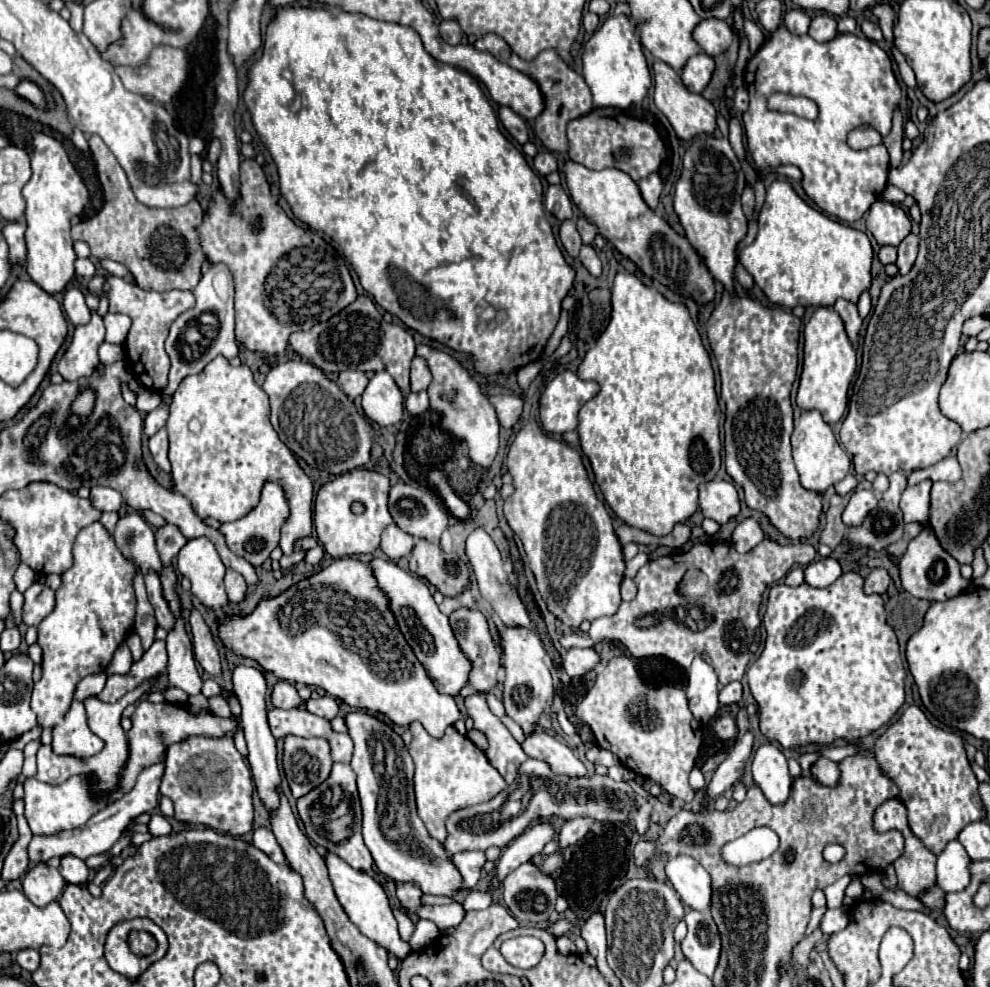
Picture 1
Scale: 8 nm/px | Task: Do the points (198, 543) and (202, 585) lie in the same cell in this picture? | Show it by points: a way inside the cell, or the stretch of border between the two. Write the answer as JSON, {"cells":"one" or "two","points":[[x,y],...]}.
{"cells":"one","points":[[204,565]]}

